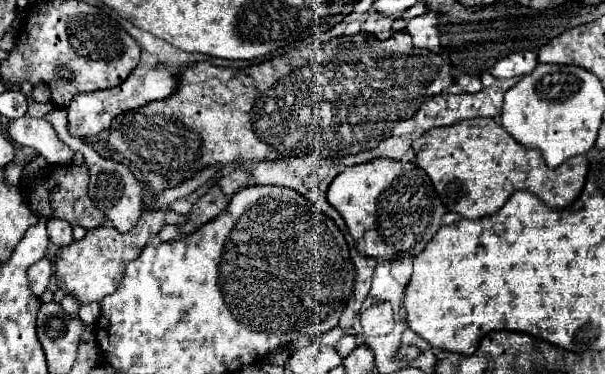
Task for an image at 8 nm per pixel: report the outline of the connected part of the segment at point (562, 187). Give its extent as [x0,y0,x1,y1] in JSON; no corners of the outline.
[412,118,588,218]

